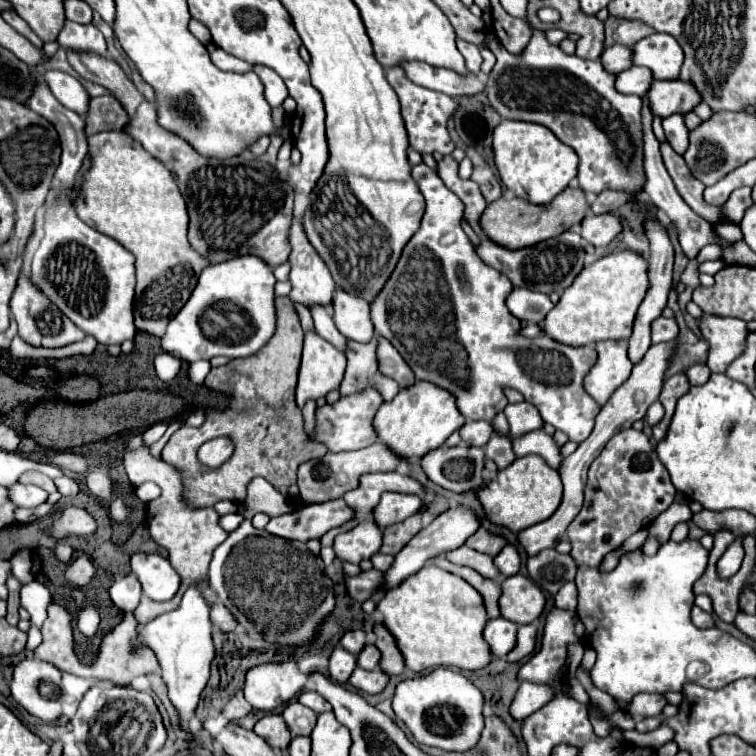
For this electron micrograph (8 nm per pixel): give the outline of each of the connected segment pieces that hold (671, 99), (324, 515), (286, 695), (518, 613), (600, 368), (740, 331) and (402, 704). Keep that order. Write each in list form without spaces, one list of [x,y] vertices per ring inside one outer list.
[[[656,80],[652,82],[648,94],[646,94],[648,106],[654,116],[666,118],[670,114],[684,114],[690,112],[692,106],[700,102],[698,94],[694,94],[694,88],[688,82],[666,82],[666,80]]]
[[[342,498],[328,500],[322,504],[306,504],[296,512],[276,516],[268,522],[268,532],[286,540],[308,542],[324,536],[328,530],[338,528],[354,520],[356,510],[350,508]]]
[[[268,662],[246,672],[244,698],[260,712],[272,712],[286,704],[306,684],[308,674],[298,668],[298,662]]]
[[[516,574],[502,582],[502,596],[498,604],[502,618],[514,624],[532,624],[542,614],[546,598],[534,582]]]
[[[598,342],[598,362],[594,370],[586,376],[584,388],[586,392],[598,402],[598,406],[604,406],[614,390],[626,382],[632,370],[632,362],[626,354],[628,342]]]
[[[704,314],[698,318],[698,328],[710,344],[708,368],[712,372],[726,372],[728,364],[742,352],[746,340],[746,322],[730,316]]]
[[[436,668],[426,676],[400,682],[392,698],[394,714],[406,724],[416,742],[456,752],[470,750],[478,742],[484,726],[482,706],[480,690],[468,678],[448,668]]]

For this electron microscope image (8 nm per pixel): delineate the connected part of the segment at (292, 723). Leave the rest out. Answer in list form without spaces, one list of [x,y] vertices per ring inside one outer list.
[[[292,700],[284,706],[282,718],[292,736],[310,736],[314,722],[316,722],[316,714],[296,700]]]

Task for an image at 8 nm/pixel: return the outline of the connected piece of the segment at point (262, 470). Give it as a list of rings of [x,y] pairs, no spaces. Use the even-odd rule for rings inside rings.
[[[286,296],[276,298],[276,316],[276,332],[268,340],[268,344],[258,350],[258,354],[242,360],[230,360],[226,366],[212,368],[206,376],[204,386],[224,394],[228,398],[228,406],[224,410],[208,408],[206,420],[200,428],[182,426],[170,436],[162,450],[162,460],[180,472],[184,484],[182,496],[194,508],[208,508],[220,500],[242,504],[246,498],[246,484],[256,476],[266,478],[286,500],[298,500],[298,466],[312,458],[322,458],[328,452],[324,446],[308,440],[300,408],[294,400],[298,358],[302,356],[304,332],[300,328],[298,316],[294,314],[292,302]],[[216,436],[234,438],[234,454],[220,468],[202,466],[196,456],[198,448]]]

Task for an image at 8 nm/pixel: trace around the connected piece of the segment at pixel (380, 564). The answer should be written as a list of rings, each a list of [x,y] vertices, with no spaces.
[[[376,552],[376,554],[374,554],[370,560],[372,560],[372,566],[374,566],[376,570],[384,572],[384,570],[388,570],[388,568],[390,568],[390,562],[394,560],[394,556],[386,556],[386,554]]]

